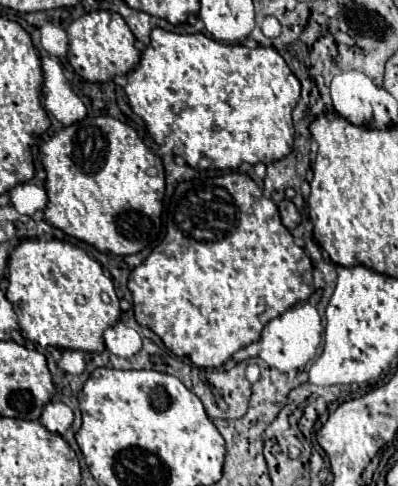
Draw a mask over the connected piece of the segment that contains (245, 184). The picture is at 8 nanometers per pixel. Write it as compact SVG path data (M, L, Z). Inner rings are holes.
M172 156L162 160L166 168L164 210L170 226L166 226L164 240L128 278L136 322L158 334L176 356L190 358L198 368L218 368L234 352L256 342L266 322L312 296L312 262L282 226L276 204L262 194L248 174L228 172L216 178L176 182L180 166L174 164Z

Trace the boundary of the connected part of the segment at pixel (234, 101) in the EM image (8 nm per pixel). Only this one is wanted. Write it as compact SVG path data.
M154 28L152 40L136 70L128 74L124 90L132 112L146 122L154 142L158 146L170 143L173 153L182 156L194 170L236 170L242 162L270 164L292 152L292 110L300 98L300 82L276 48L248 48L216 42L204 34L174 34Z

